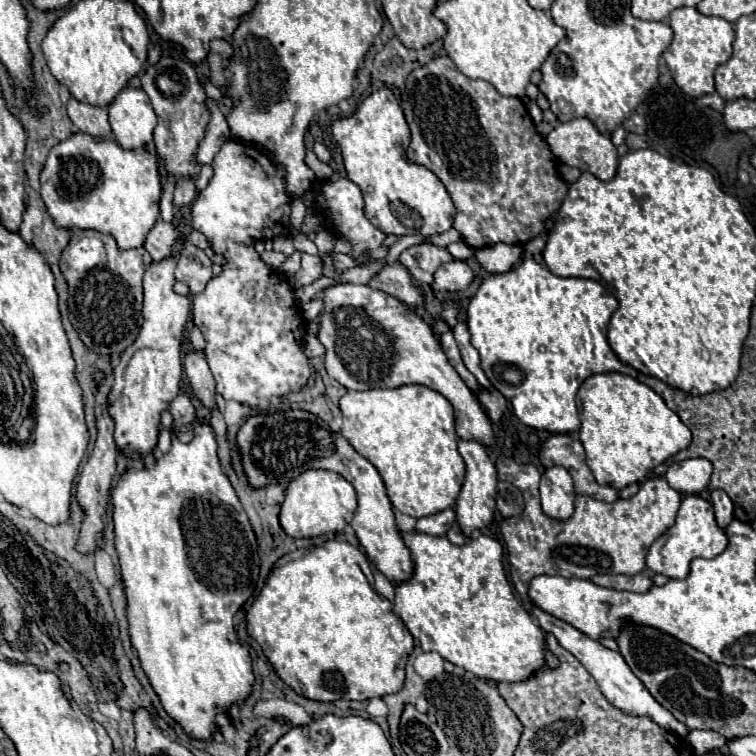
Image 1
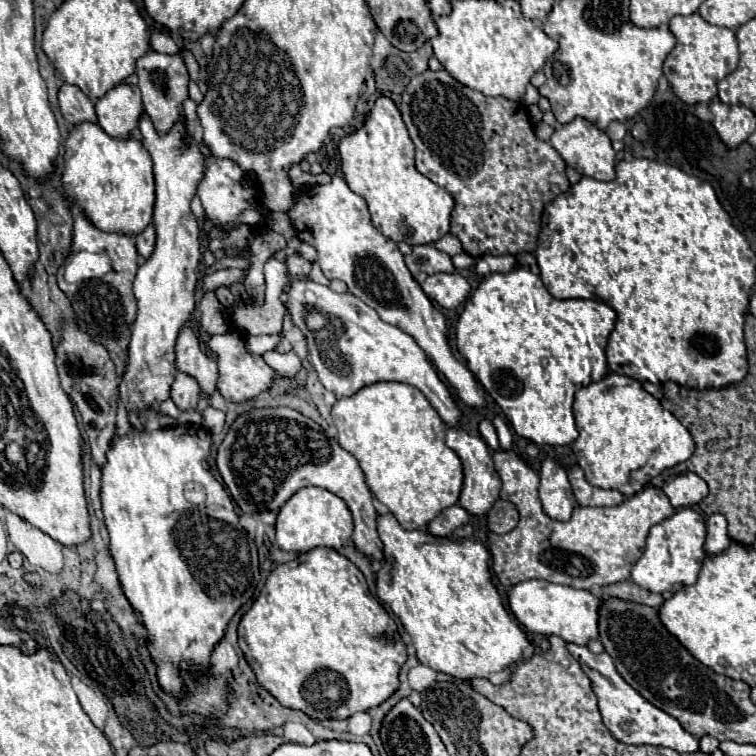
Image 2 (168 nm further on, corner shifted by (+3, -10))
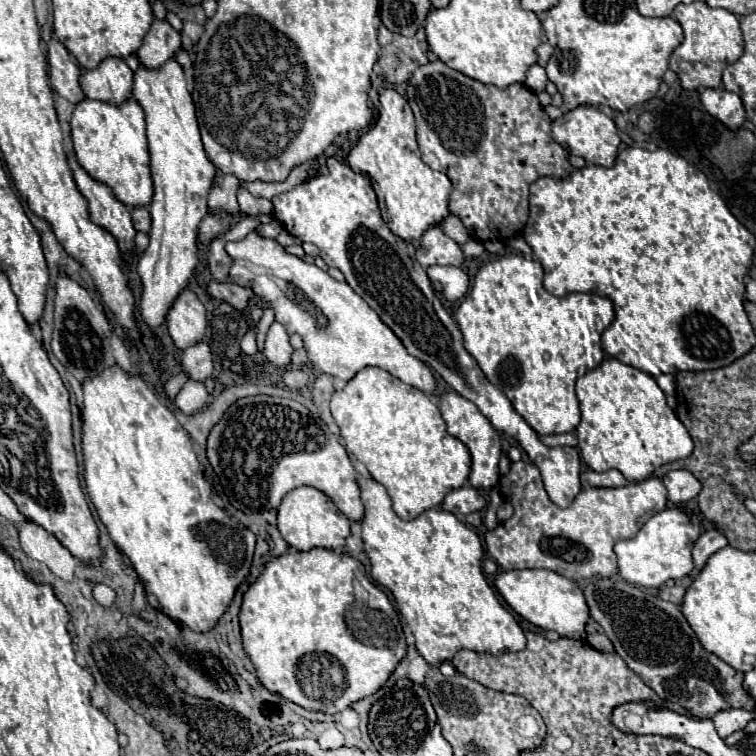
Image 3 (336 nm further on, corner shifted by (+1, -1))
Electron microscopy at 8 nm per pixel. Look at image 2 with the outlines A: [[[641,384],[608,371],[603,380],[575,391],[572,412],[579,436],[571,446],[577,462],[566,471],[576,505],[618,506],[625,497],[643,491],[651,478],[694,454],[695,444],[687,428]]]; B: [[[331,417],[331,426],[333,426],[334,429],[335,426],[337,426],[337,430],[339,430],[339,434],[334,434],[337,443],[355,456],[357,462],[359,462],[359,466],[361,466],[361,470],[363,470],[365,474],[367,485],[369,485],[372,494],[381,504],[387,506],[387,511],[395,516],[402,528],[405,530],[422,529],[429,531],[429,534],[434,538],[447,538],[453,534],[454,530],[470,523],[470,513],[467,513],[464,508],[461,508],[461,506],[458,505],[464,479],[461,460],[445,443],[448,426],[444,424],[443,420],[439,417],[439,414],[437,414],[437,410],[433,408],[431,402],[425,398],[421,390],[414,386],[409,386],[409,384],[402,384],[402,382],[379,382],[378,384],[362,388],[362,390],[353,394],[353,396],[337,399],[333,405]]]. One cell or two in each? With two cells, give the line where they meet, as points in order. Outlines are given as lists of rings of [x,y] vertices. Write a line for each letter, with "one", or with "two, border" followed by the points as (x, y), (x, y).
A: two, border (576, 463), (584, 477), (592, 485), (605, 489), (616, 489), (625, 496)
B: two, border (457, 504), (445, 507), (425, 529)

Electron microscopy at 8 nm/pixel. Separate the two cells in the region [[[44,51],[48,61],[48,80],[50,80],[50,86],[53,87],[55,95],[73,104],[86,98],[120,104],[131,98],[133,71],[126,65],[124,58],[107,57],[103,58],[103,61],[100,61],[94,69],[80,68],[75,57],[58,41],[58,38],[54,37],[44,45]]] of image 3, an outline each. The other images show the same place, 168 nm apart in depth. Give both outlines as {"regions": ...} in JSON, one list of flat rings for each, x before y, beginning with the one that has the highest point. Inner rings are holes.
{"regions":[[[53,37,44,45,44,51,48,61,48,80,55,95,73,104,86,99,79,84,80,65,69,50]],[[107,57,94,69,80,68,79,84,85,98,120,104,132,96,132,73,121,57]]]}

